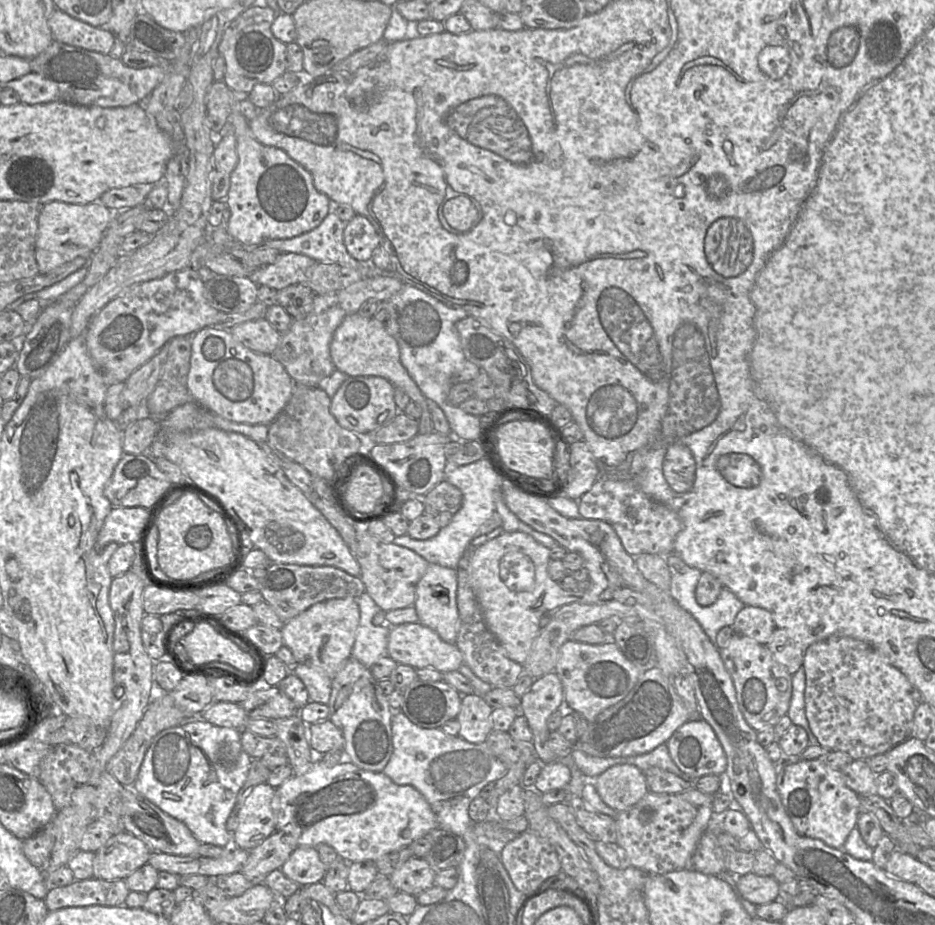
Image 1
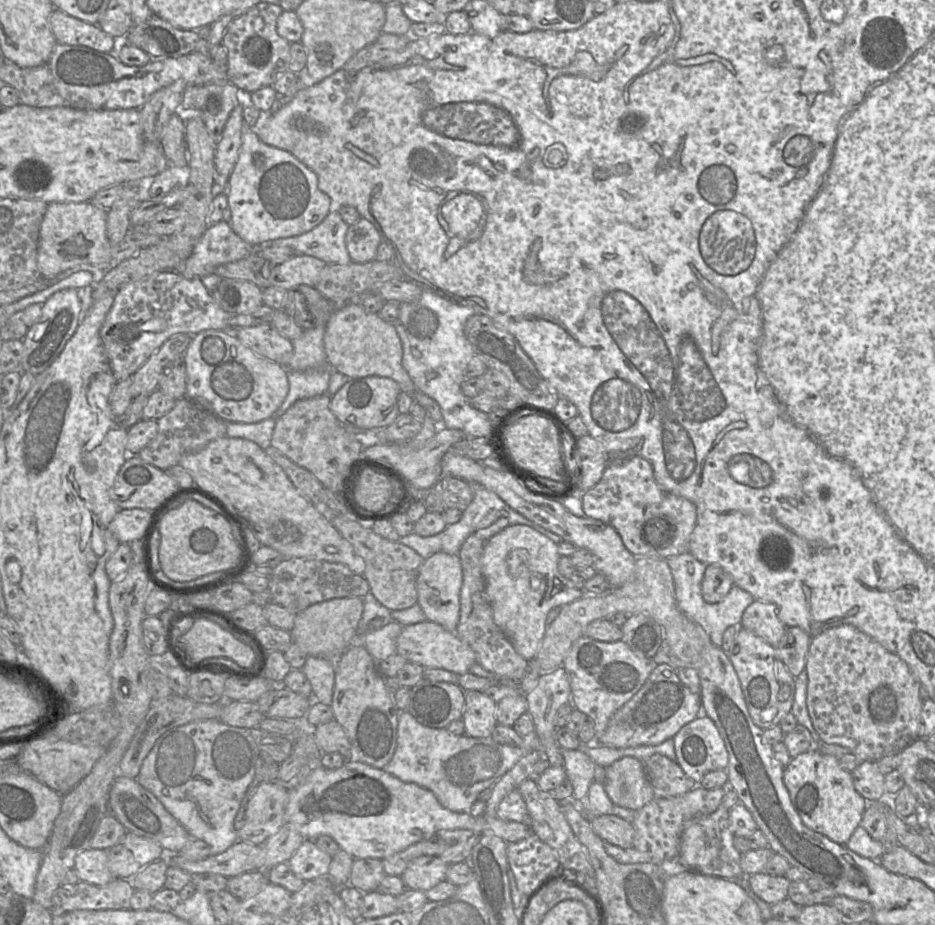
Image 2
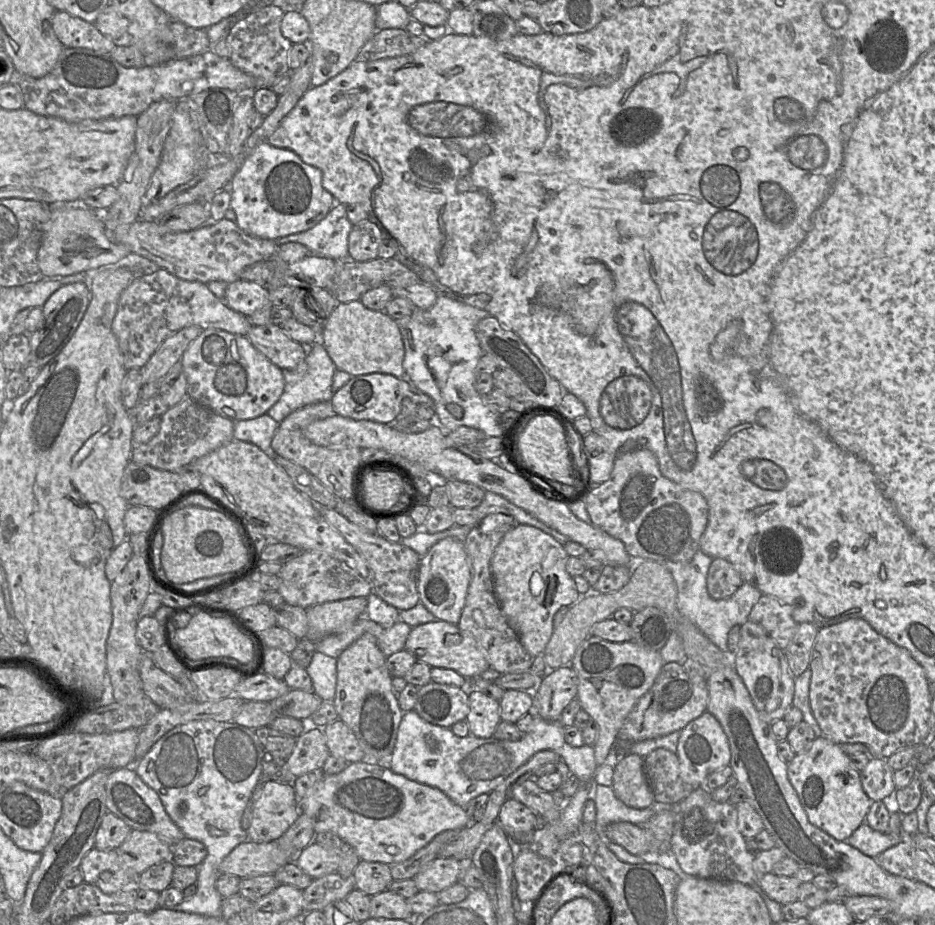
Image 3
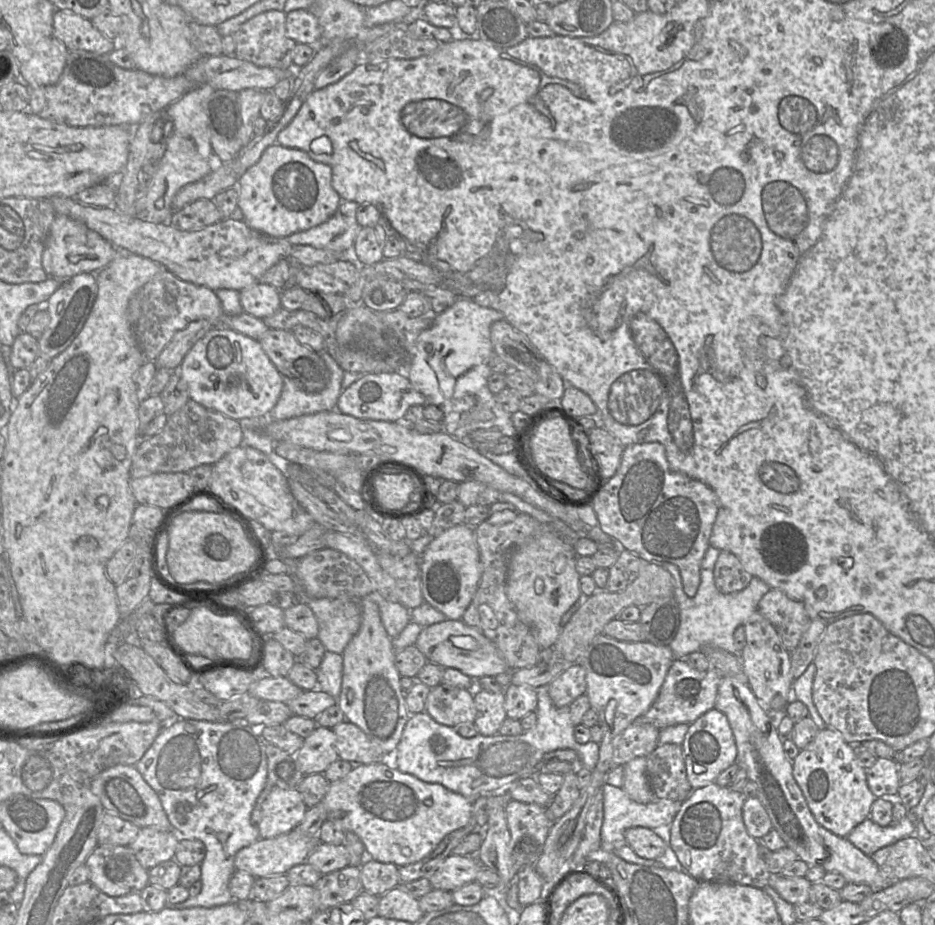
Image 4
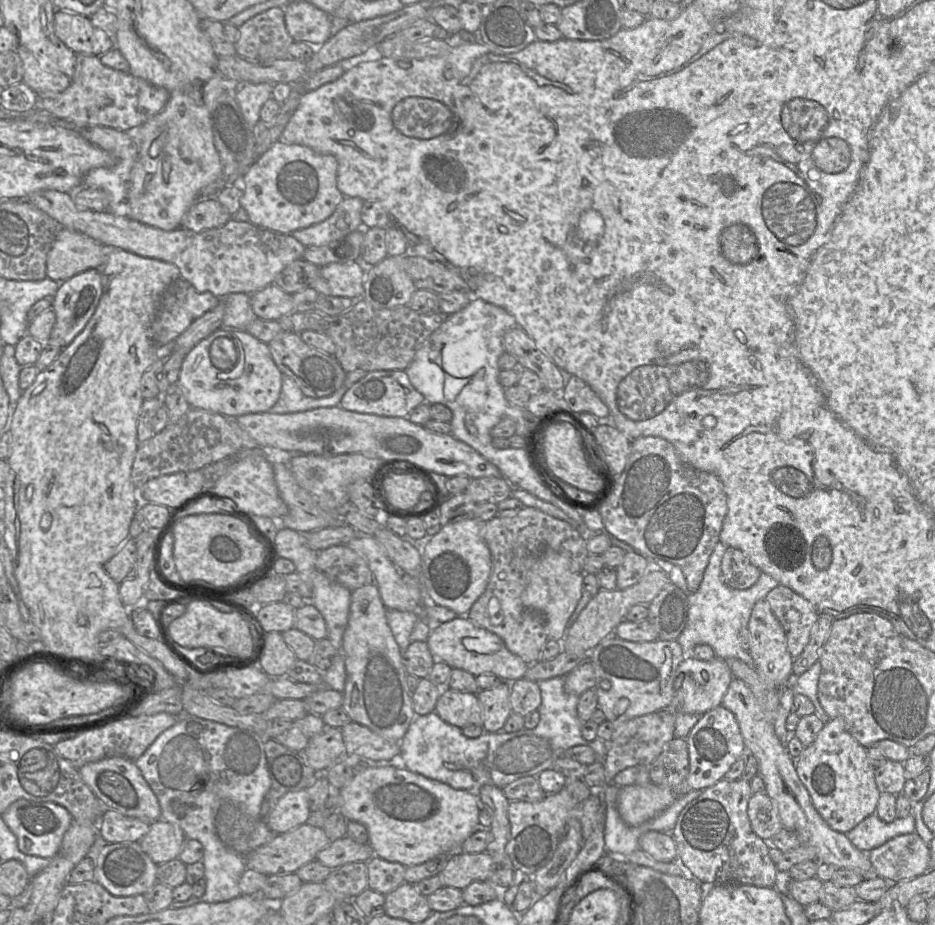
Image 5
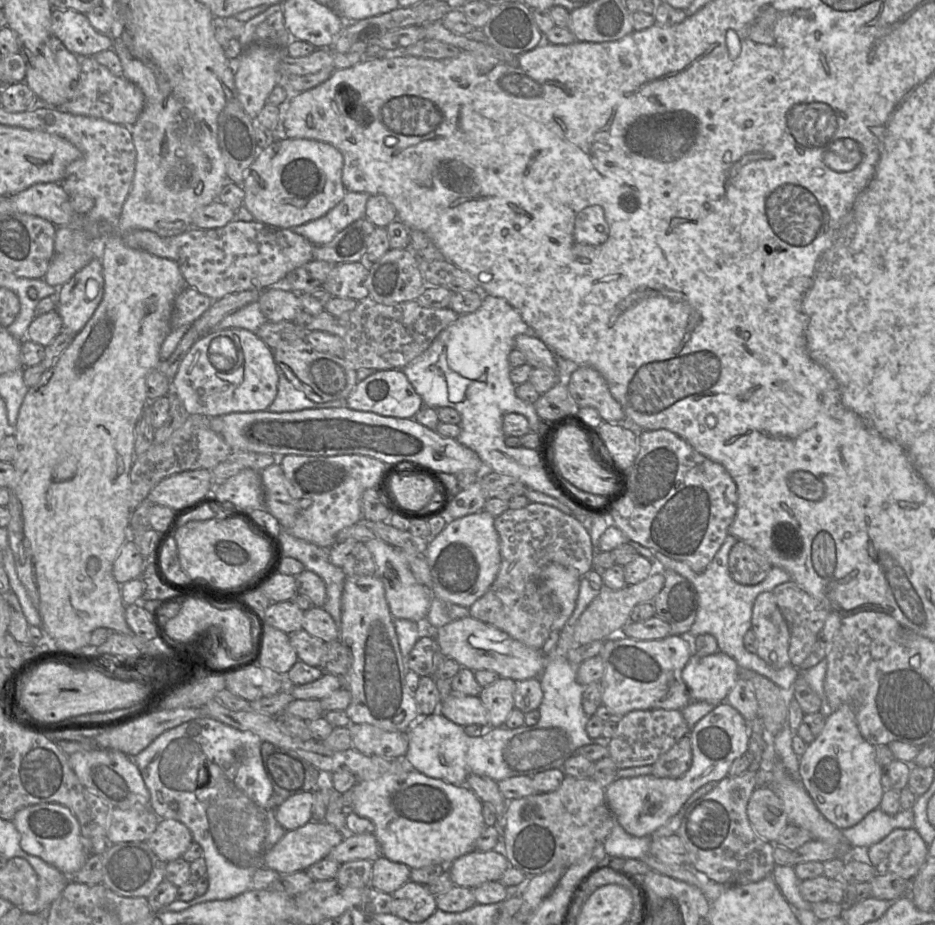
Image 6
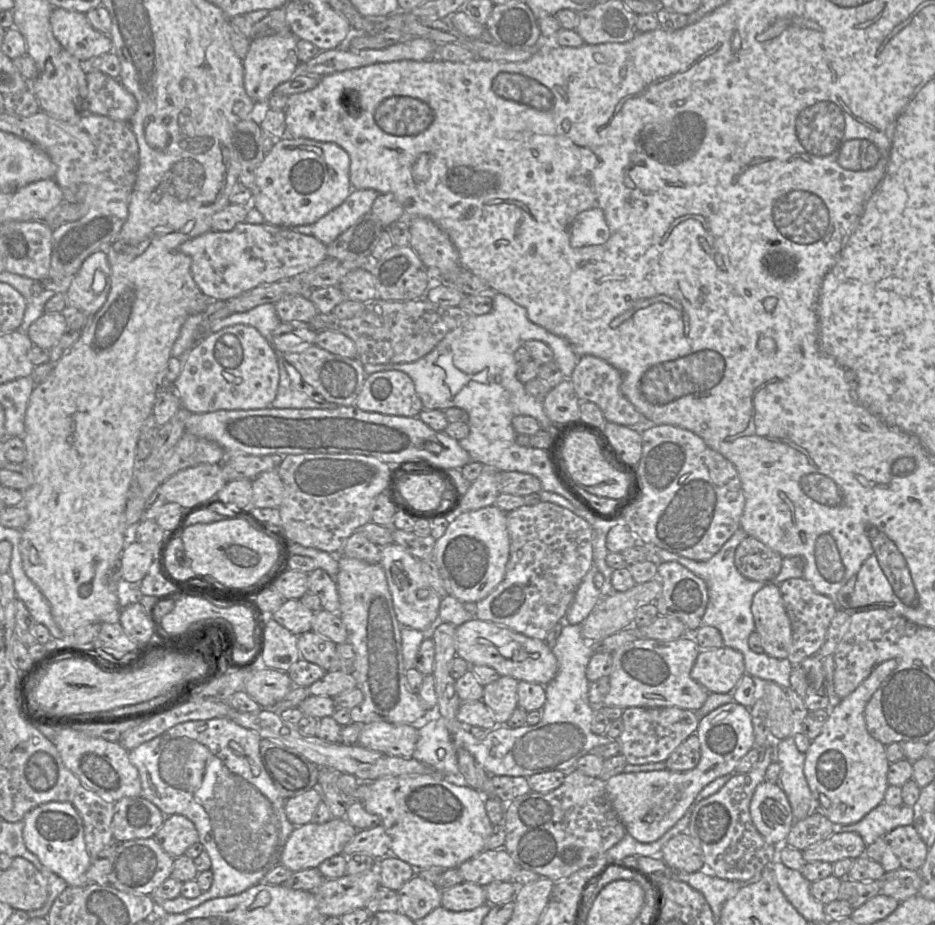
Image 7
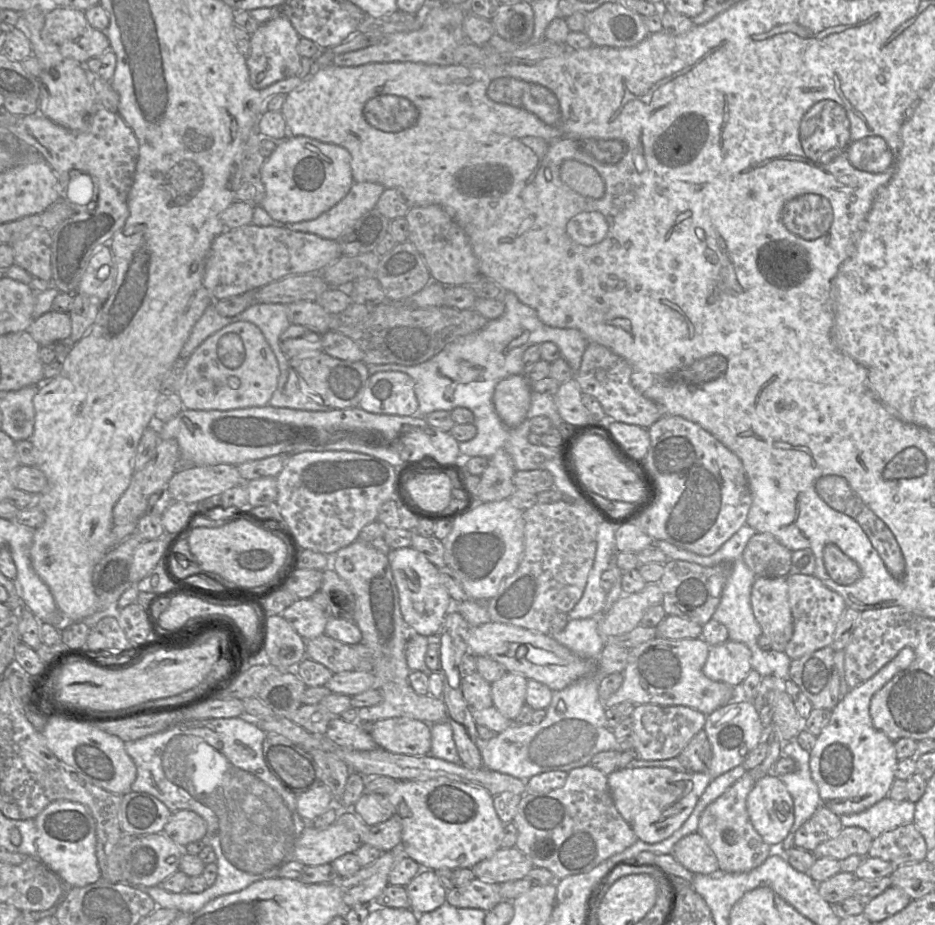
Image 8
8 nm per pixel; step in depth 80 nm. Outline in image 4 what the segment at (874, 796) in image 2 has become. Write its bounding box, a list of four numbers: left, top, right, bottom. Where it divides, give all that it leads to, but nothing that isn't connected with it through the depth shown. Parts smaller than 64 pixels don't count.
[866,758,900,798]

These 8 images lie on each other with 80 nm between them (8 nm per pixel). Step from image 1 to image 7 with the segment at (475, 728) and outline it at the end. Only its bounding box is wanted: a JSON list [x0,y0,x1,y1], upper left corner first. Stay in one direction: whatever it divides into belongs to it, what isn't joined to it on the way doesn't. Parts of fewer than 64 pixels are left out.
[482,676,519,725]

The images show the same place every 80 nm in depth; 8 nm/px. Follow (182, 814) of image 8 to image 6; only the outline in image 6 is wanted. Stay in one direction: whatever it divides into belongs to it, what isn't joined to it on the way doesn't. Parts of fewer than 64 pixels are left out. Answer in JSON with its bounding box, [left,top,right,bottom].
[147,819,192,863]

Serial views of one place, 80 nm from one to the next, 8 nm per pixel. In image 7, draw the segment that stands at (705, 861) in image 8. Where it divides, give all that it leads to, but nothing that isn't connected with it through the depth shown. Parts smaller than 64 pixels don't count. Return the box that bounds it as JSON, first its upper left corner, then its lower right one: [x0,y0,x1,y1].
[660,833,704,873]

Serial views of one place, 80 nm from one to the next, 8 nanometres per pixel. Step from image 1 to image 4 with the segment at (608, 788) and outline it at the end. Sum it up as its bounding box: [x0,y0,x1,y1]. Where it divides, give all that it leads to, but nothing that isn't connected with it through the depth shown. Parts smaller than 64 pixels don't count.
[622,757,655,804]

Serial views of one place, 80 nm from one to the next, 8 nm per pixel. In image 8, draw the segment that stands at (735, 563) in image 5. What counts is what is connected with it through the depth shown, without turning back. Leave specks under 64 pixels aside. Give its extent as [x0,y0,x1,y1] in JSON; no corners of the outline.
[743,532,792,577]

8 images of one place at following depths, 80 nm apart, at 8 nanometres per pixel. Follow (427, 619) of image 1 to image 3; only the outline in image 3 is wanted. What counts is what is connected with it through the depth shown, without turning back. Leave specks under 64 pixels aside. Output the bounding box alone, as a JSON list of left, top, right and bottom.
[418,537,471,625]

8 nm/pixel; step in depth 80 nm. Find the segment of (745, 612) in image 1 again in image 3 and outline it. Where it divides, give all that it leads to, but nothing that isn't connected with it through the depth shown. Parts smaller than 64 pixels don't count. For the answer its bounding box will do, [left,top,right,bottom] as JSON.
[748,595,797,650]

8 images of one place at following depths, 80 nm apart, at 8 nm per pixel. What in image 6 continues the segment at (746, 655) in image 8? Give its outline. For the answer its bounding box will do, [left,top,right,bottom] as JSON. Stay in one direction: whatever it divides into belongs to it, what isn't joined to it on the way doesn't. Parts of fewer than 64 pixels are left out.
[682,651,740,706]

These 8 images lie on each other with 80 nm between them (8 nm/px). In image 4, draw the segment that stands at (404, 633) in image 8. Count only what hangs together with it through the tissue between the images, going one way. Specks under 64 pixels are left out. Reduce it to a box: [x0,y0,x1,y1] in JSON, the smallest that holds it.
[337,590,411,756]

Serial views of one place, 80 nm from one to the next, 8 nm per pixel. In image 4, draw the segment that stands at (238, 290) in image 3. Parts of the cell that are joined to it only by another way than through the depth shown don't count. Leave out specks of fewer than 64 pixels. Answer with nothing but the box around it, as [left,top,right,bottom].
[240,282,281,319]

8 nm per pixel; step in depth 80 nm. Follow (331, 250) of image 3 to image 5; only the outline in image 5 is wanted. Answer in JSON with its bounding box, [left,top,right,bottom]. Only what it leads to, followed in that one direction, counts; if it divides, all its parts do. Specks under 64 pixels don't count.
[290,197,364,247]

